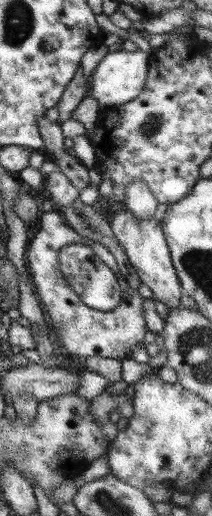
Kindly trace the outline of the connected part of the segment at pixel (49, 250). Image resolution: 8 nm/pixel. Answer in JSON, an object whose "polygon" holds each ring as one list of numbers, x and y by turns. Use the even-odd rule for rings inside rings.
{"polygon":[[44,212,40,224,41,230,29,241,26,257,30,280,36,288,38,300,44,303,51,315,52,325,56,327,56,336,60,342,57,352,60,355,77,357,80,361,94,355,120,361,130,357,132,347,140,344,148,331,143,308,144,298,137,289,128,285,109,249,101,243,78,235,59,212],[73,243,90,246,94,254,100,256,100,260,114,272,120,285,121,297,120,303,113,310,100,311,89,308,66,281,60,269,59,255,64,247]]}

